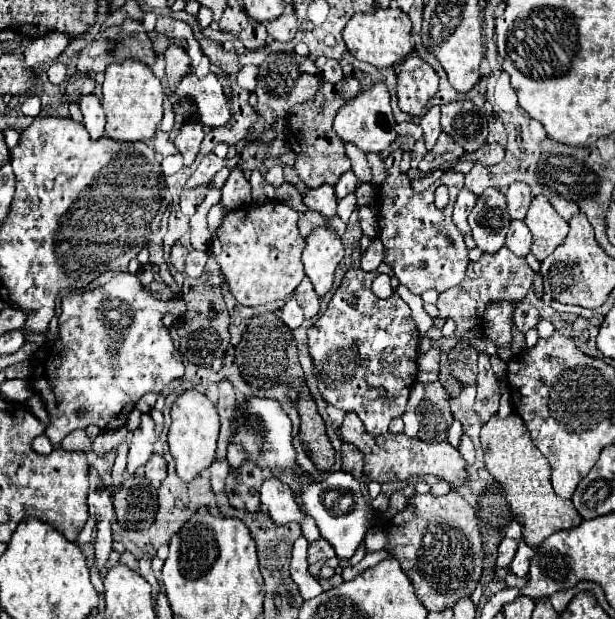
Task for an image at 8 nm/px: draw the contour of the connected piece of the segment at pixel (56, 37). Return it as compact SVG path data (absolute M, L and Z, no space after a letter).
M48 33L46 37L32 39L30 45L24 51L24 67L32 69L40 63L54 61L70 43L70 37L66 33Z

